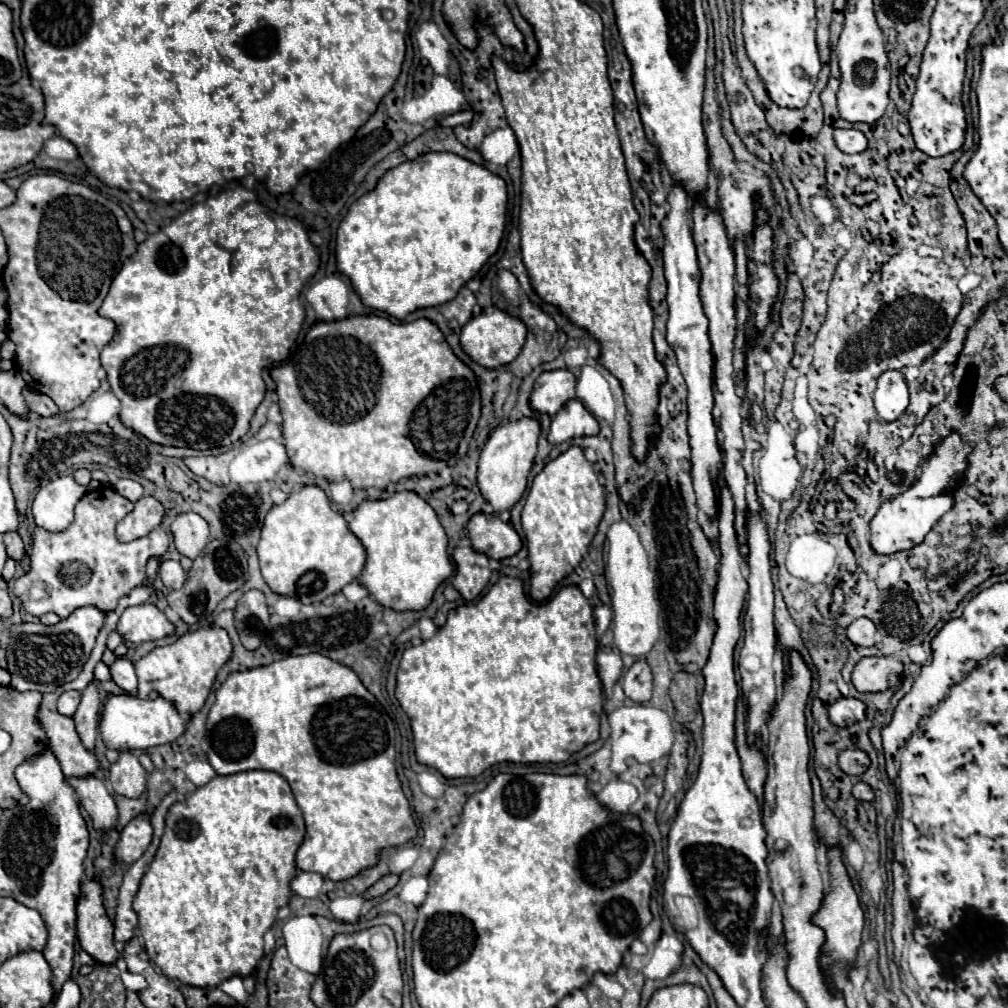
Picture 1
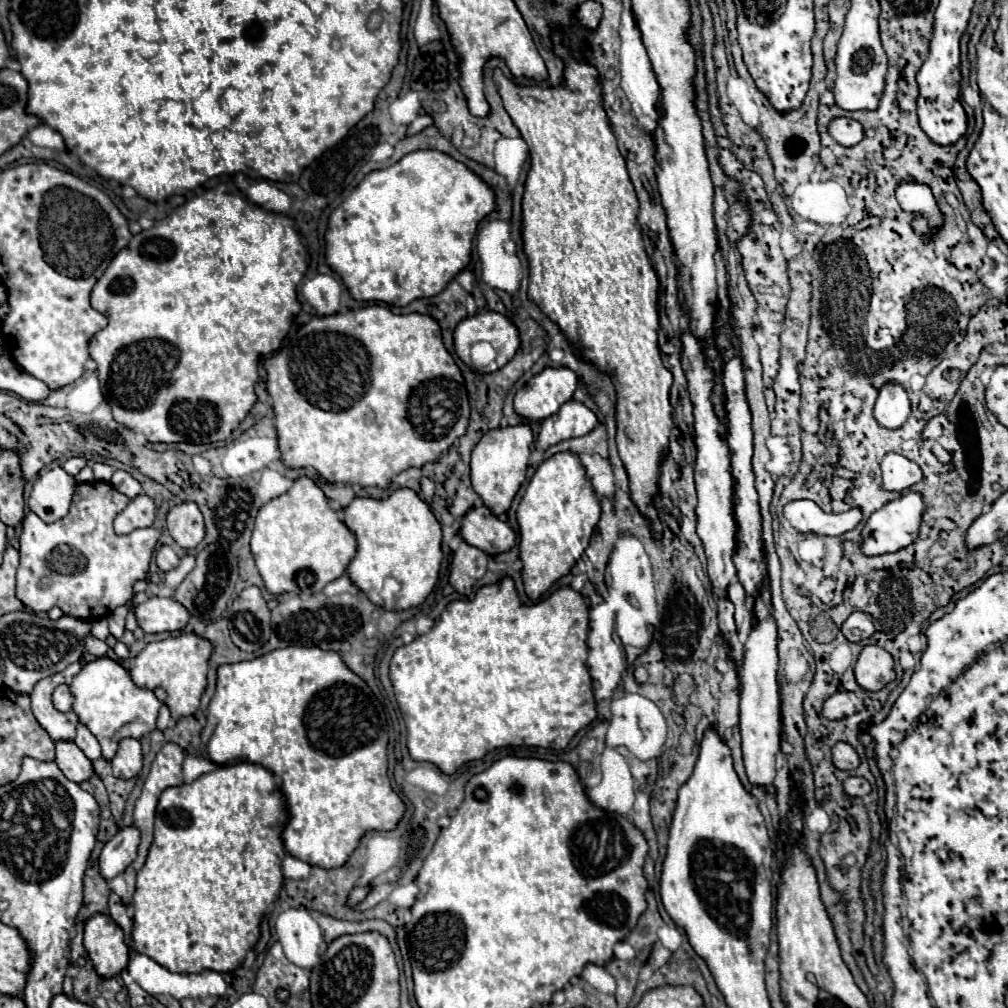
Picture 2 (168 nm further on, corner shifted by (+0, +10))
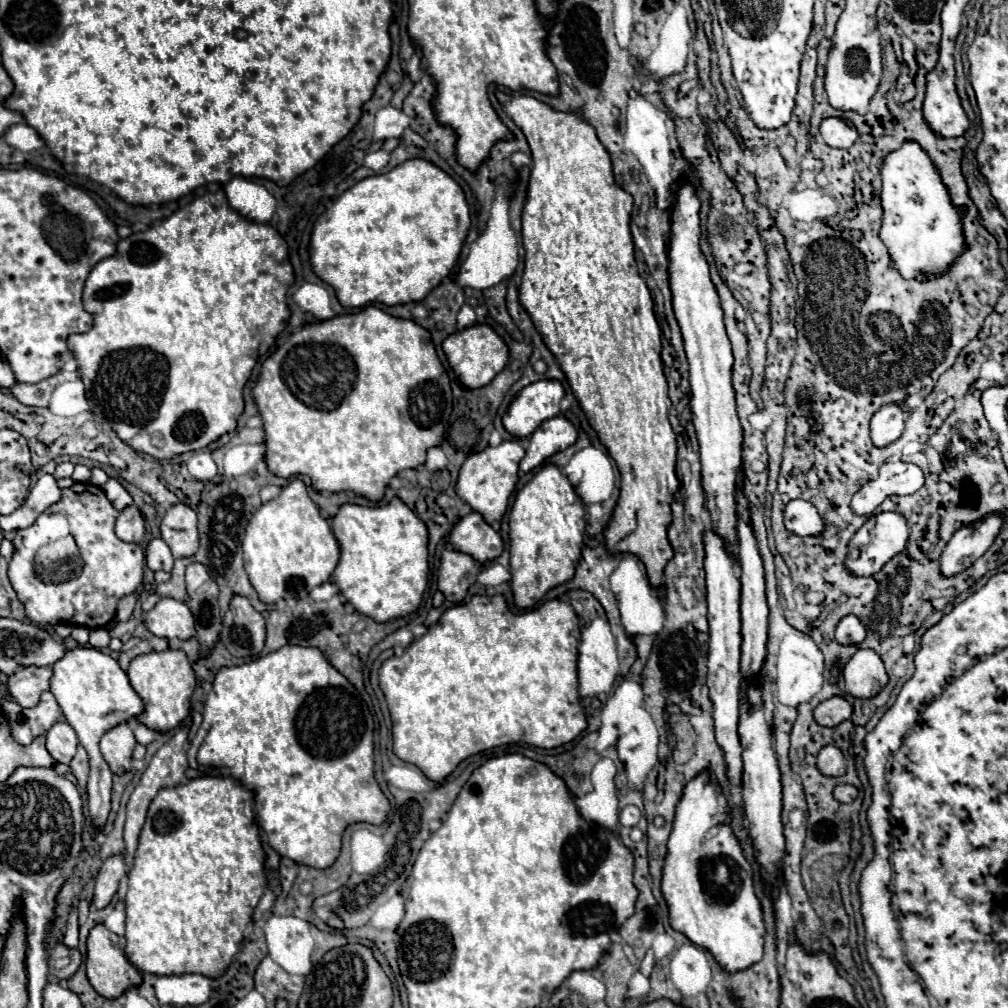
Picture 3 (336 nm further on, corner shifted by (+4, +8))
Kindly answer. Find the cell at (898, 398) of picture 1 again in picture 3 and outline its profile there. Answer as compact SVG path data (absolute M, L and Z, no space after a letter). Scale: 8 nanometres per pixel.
M884 404L870 420L872 442L876 446L888 446L904 432L906 412L898 404Z

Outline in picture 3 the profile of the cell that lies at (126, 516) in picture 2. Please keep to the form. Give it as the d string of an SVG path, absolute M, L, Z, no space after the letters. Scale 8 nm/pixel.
M132 504L128 508L124 508L118 518L116 518L116 536L124 542L142 542L144 540L144 532L146 532L146 522L142 512Z

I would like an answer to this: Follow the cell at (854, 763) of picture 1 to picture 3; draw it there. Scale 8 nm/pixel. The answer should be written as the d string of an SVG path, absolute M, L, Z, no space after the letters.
M834 744L824 746L818 754L818 768L826 776L842 776L846 772L846 760L842 756L842 750Z

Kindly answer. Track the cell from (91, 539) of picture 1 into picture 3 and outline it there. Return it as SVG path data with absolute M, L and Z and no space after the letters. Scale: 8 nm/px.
M76 482L72 488L62 490L62 500L44 510L36 522L28 528L16 530L14 536L14 556L8 568L8 578L12 582L18 600L26 606L26 618L34 624L56 624L64 622L70 626L102 628L110 624L116 616L116 606L124 596L136 592L142 584L144 550L140 544L122 542L114 534L118 510L110 504L106 494L94 484Z

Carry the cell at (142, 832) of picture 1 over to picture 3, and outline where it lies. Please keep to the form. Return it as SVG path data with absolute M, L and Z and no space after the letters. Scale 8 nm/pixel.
M120 854L106 858L96 876L96 884L94 884L94 906L96 908L104 908L114 898L122 876L126 876L124 858Z

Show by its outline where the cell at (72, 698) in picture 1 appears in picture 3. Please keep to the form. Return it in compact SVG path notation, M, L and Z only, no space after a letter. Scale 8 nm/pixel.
M44 692L36 708L22 708L10 698L4 698L2 710L12 724L14 740L20 744L30 744L36 736L46 734L52 728L52 724L56 724L62 718L62 710L52 692Z

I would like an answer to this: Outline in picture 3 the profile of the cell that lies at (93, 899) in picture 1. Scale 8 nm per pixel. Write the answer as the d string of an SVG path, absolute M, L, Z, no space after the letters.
M96 924L90 934L88 934L88 952L86 952L86 974L90 984L94 986L94 990L104 996L104 998L116 998L120 996L124 990L140 984L142 976L140 972L128 962L128 958L124 956L122 948L120 948L120 938L110 932L104 924Z

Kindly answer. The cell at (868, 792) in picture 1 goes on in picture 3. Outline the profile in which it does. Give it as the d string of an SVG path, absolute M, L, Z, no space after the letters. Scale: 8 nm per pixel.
M838 784L834 788L834 796L840 802L852 802L858 796L858 788L856 786L850 786L850 784Z

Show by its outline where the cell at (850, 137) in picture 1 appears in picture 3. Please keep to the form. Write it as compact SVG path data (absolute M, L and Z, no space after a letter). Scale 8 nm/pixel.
M824 118L820 124L820 134L832 148L850 148L858 138L854 124L842 118Z

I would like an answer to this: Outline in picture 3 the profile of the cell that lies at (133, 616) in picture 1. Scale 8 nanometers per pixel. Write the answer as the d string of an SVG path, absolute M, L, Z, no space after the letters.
M160 598L160 602L144 614L146 628L158 638L186 640L194 634L194 616L188 606L174 598Z

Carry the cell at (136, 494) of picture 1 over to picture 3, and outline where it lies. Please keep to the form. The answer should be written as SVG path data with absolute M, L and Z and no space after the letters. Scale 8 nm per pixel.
M108 478L106 486L104 486L104 494L108 496L108 500L112 502L112 506L116 510L124 510L126 506L132 504L132 496L128 494L128 490L114 478Z

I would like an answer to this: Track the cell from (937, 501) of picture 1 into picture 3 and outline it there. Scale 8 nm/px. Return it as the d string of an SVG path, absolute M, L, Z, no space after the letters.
M880 512L872 514L864 526L854 534L848 544L846 568L856 576L872 576L878 572L890 558L900 554L908 542L908 524L900 512Z

